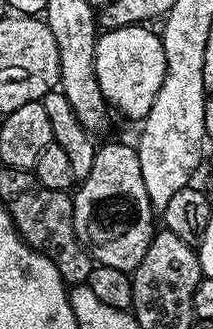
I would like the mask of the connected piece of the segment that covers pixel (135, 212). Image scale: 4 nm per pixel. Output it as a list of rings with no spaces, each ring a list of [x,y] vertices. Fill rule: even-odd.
[[[111,141],[108,145],[100,144],[95,151],[93,171],[89,171],[89,175],[78,182],[77,190],[78,189],[79,194],[74,194],[73,200],[75,203],[75,230],[79,236],[79,242],[81,242],[83,248],[87,250],[87,254],[90,255],[92,262],[104,265],[105,267],[117,267],[117,271],[131,273],[139,266],[141,259],[145,259],[145,251],[149,251],[151,238],[154,237],[157,232],[157,213],[156,210],[151,207],[149,191],[145,191],[145,179],[141,179],[141,159],[139,158],[138,148],[136,148],[134,144],[126,145],[123,141]]]

